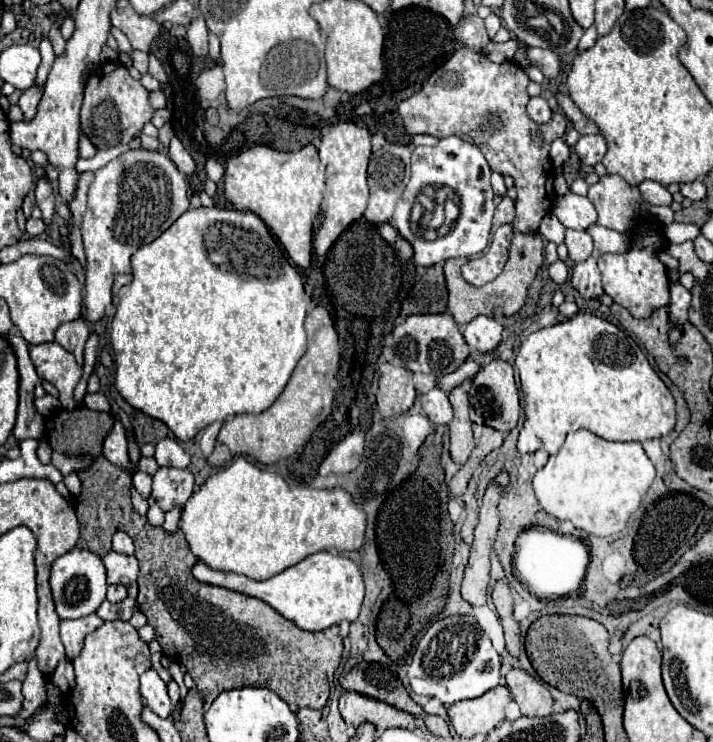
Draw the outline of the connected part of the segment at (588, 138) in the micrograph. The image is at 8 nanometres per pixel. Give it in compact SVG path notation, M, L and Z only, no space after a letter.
M581 135L579 141L573 145L573 149L581 159L581 165L593 167L603 159L607 151L607 143L601 135Z

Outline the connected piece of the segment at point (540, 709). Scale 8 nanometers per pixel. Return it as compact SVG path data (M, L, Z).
M511 669L505 679L513 699L519 703L525 717L547 717L553 713L553 697L541 681L523 669Z

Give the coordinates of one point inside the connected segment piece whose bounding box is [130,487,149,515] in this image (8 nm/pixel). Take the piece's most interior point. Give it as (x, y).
(139, 504)

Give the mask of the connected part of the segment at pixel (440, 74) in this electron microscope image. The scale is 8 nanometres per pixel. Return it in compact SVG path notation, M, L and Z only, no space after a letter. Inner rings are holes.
M467 47L457 49L451 59L433 71L425 87L399 103L399 115L407 133L427 133L433 137L457 135L465 137L481 147L493 171L511 175L517 189L517 215L509 225L503 225L493 233L489 249L479 259L469 259L461 273L471 285L485 285L493 281L505 267L509 257L509 243L515 233L535 235L541 219L551 211L555 197L553 191L553 165L549 161L549 147L557 137L567 131L567 119L555 113L547 123L539 125L525 113L527 103L527 73L513 61L501 65L487 59L483 53L475 53Z

